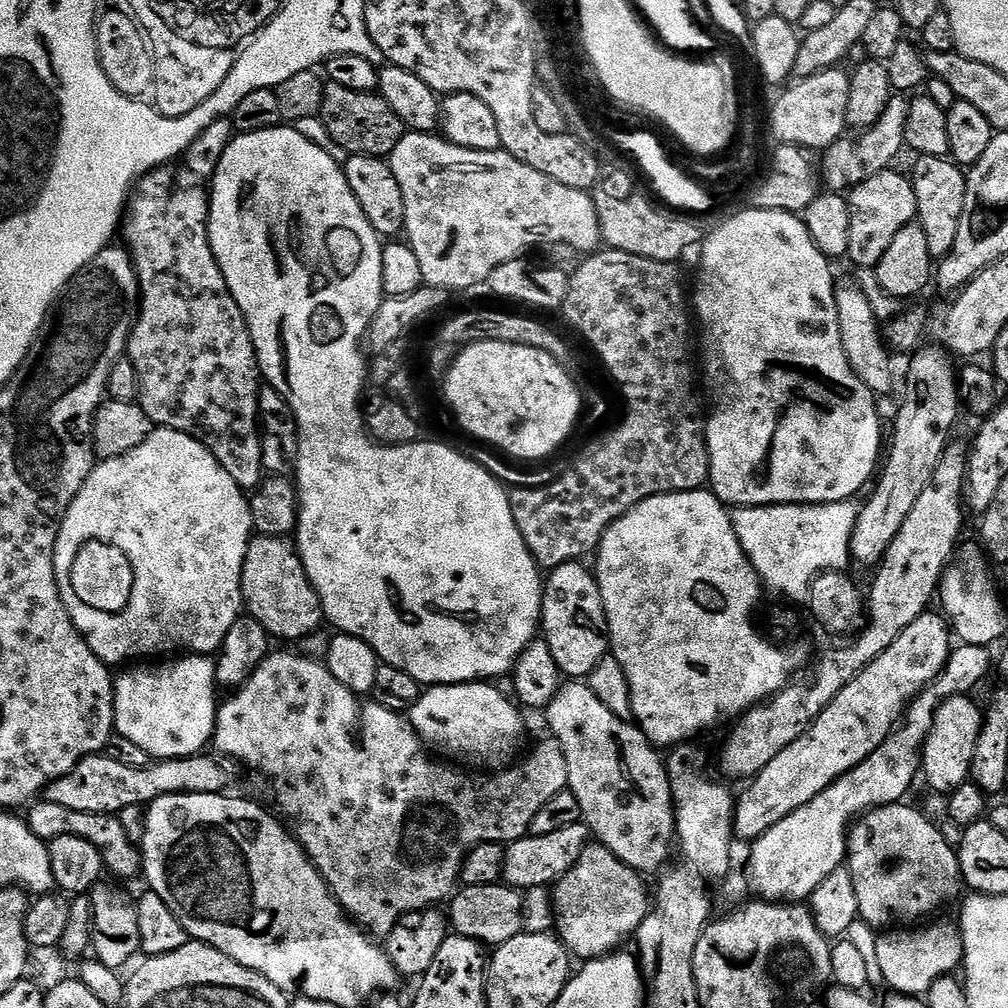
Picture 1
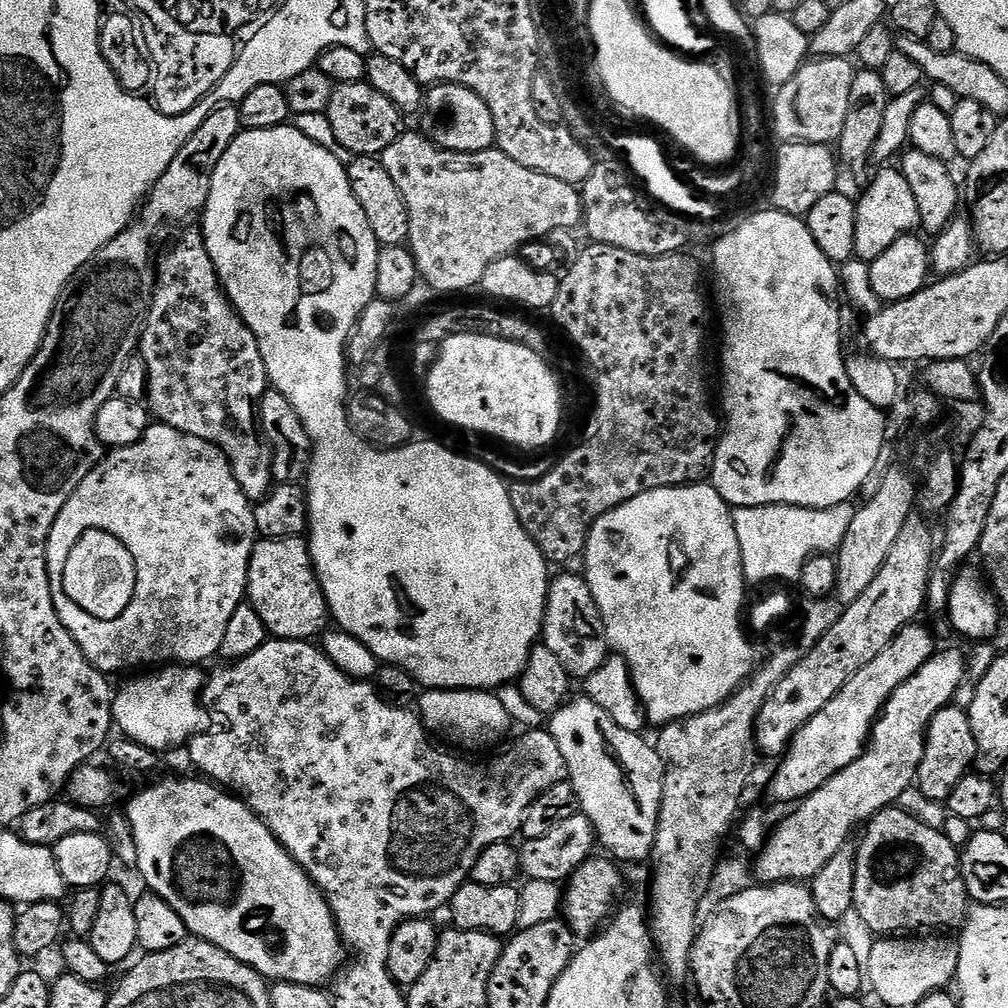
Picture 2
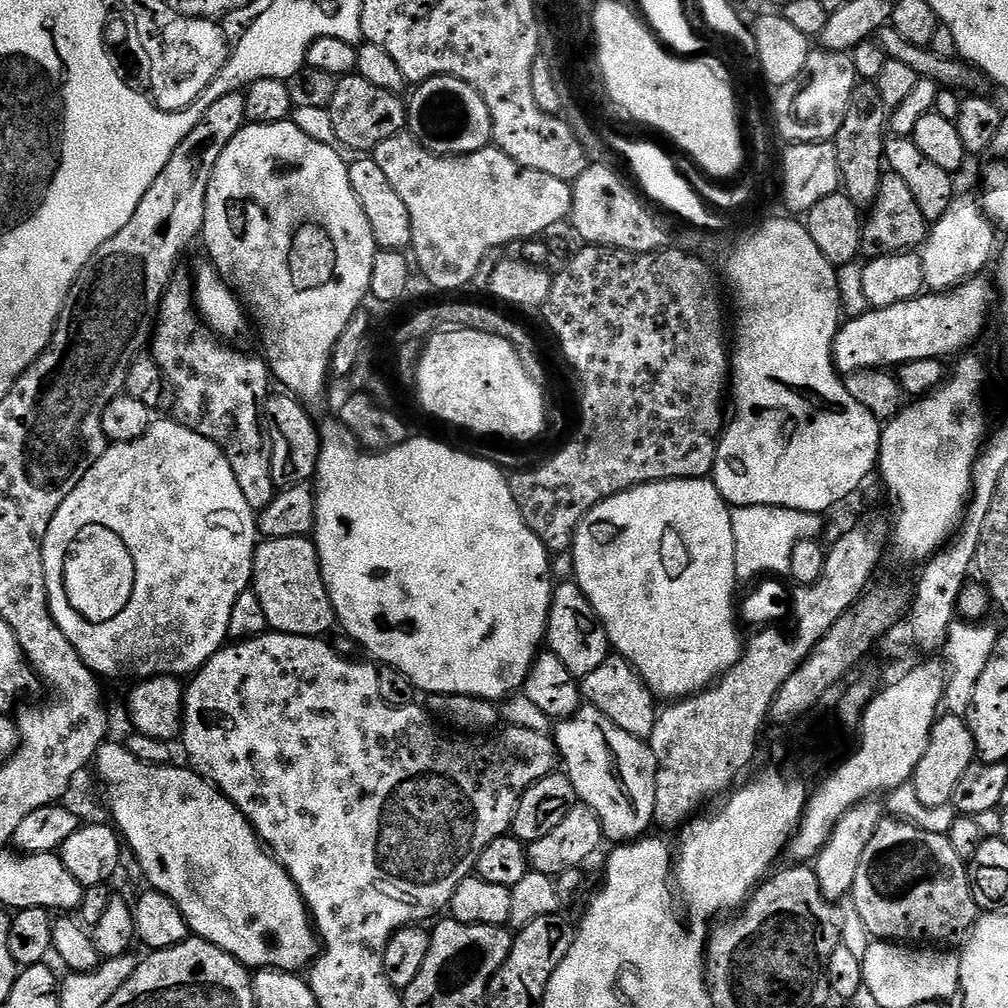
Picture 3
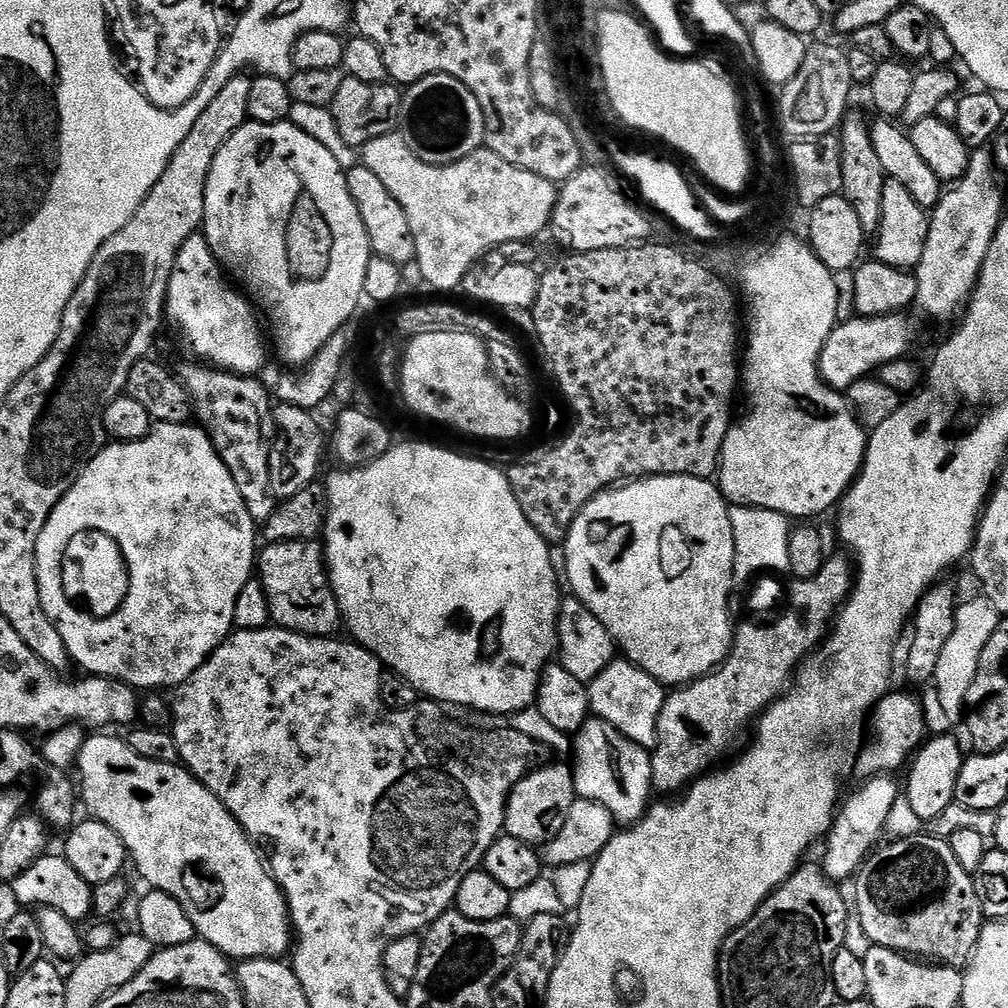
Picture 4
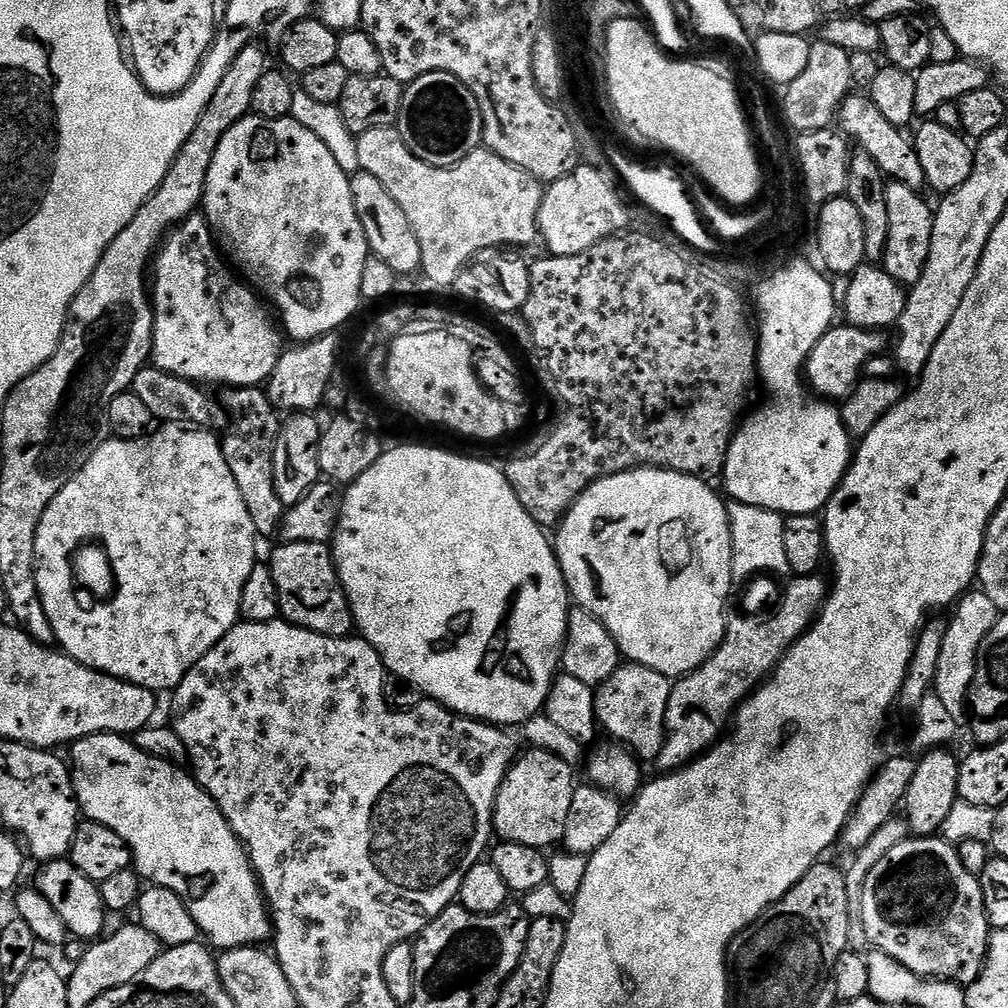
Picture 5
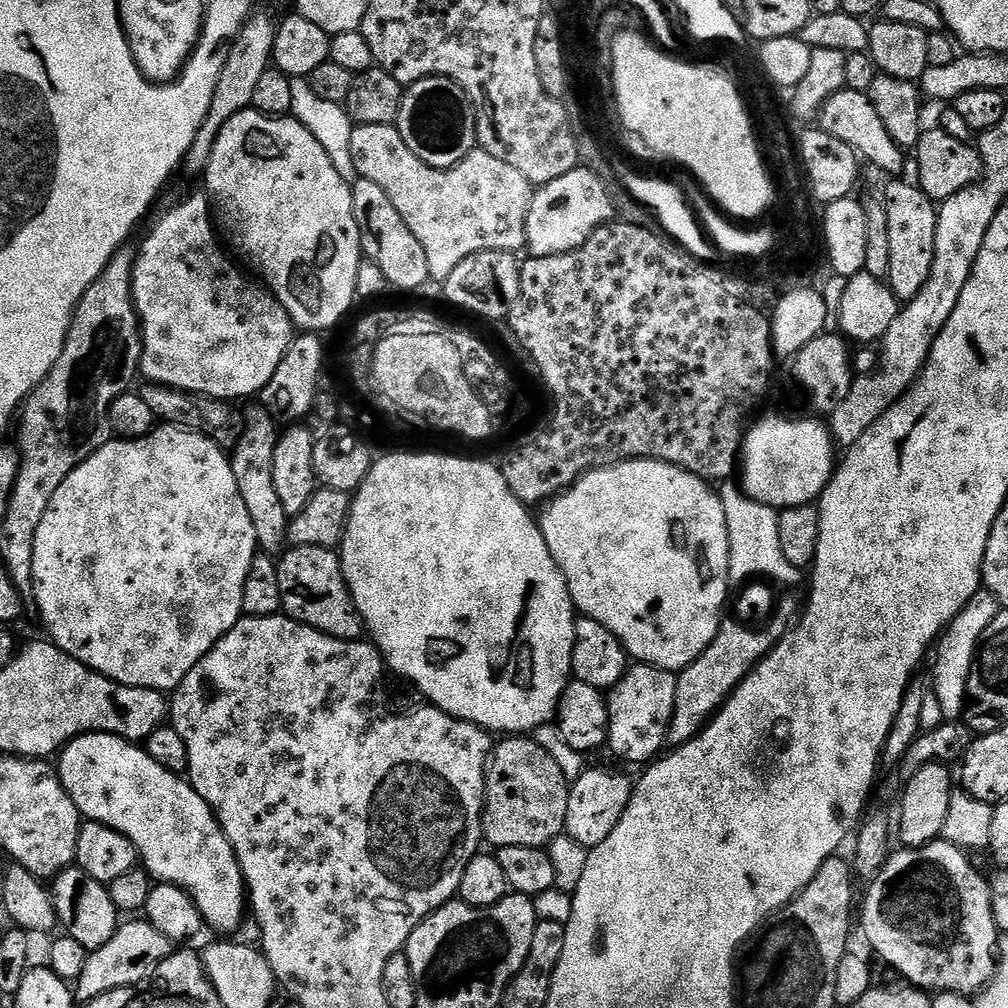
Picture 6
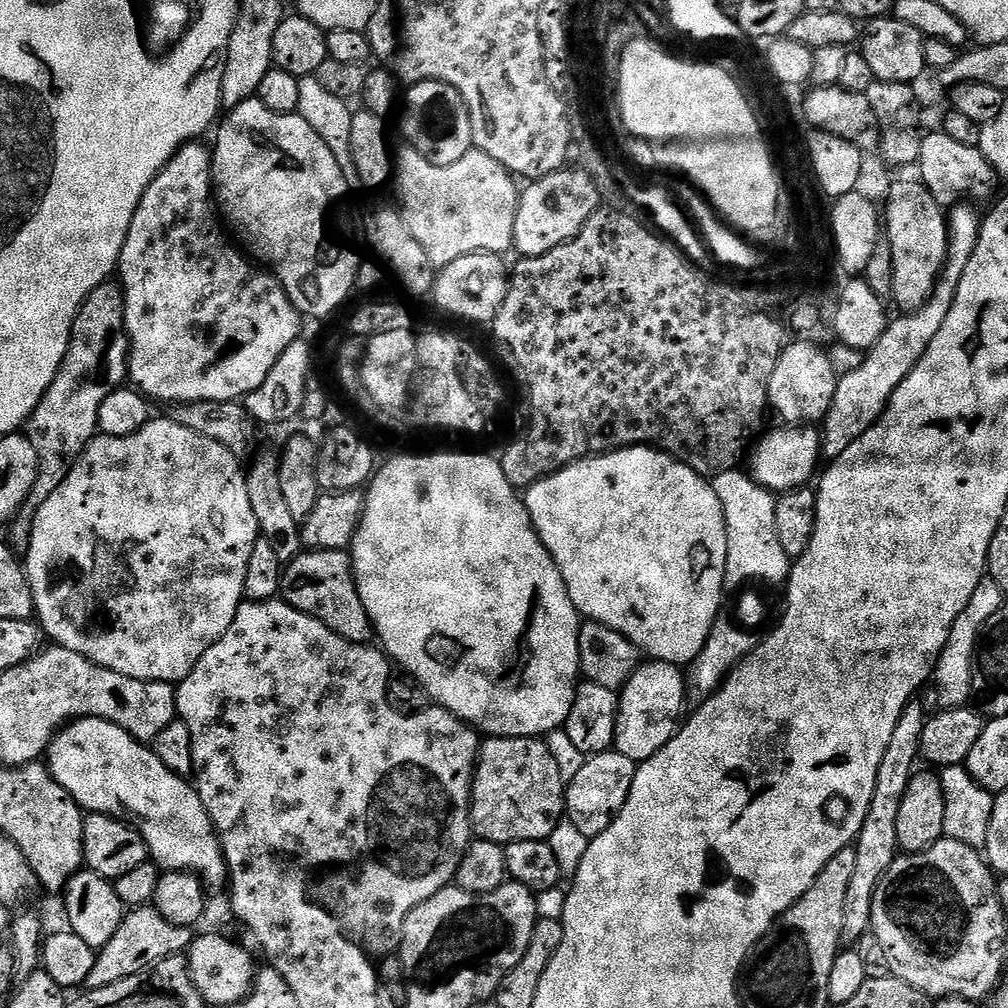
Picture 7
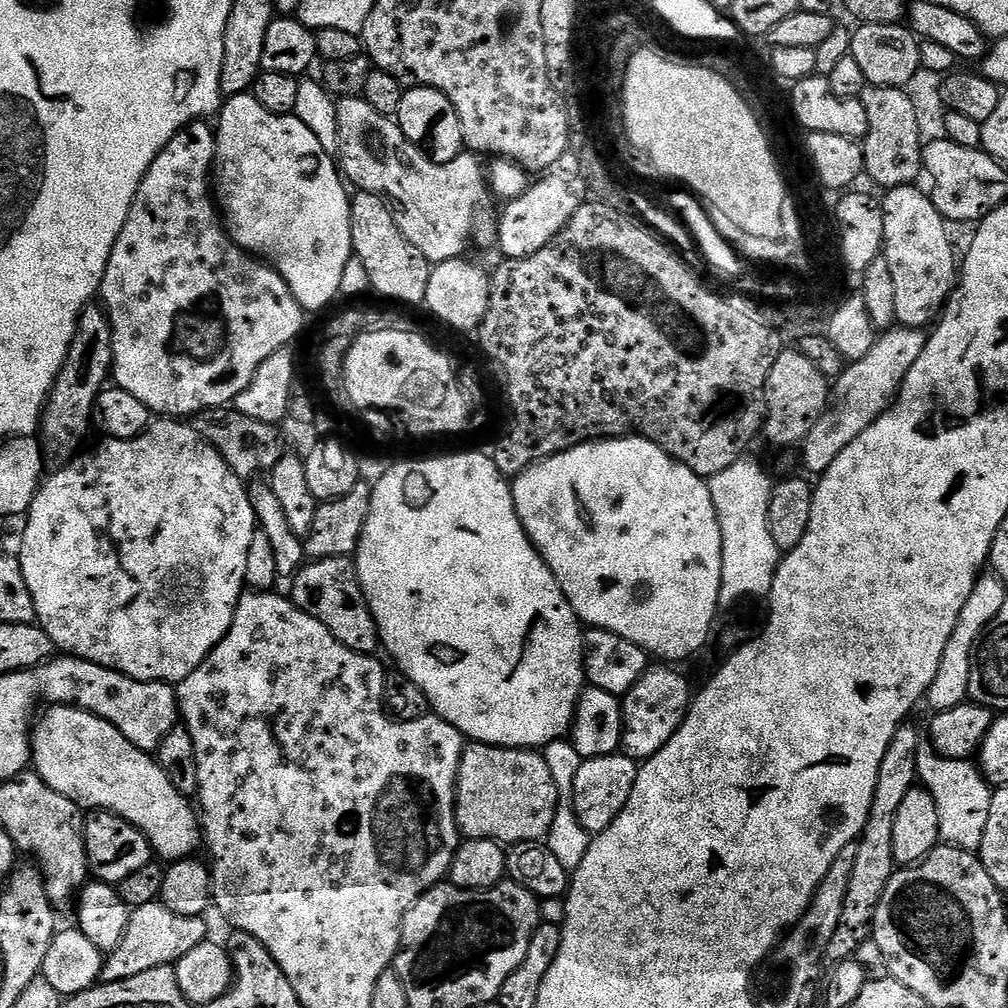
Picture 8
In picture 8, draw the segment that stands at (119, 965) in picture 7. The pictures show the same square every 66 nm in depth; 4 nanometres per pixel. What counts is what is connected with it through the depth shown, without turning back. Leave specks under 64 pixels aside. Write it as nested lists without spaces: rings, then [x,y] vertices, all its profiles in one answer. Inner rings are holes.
[[[159,902],[138,906],[131,909],[126,926],[126,934],[122,934],[122,942],[113,952],[107,953],[100,980],[113,984],[126,978],[134,978],[134,974],[146,974],[146,970],[154,970],[158,966],[172,966],[181,960],[194,946],[209,939],[207,919],[204,916],[183,916],[170,910]]]

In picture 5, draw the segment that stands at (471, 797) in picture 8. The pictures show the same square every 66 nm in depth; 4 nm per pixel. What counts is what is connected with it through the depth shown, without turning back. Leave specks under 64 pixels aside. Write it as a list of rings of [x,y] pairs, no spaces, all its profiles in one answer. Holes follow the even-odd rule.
[[[532,748],[526,752],[525,756],[524,753],[517,755],[504,776],[494,806],[492,826],[501,841],[548,850],[551,844],[559,845],[563,841],[566,818],[570,818],[570,806],[578,787],[577,769],[545,749]]]

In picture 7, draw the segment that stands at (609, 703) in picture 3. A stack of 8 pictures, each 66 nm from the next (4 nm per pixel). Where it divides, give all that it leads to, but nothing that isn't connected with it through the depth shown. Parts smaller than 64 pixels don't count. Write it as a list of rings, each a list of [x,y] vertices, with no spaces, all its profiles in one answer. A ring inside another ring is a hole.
[[[651,658],[640,663],[618,692],[620,709],[616,715],[615,751],[637,762],[654,758],[676,736],[682,723],[684,692],[686,676],[681,665]]]

